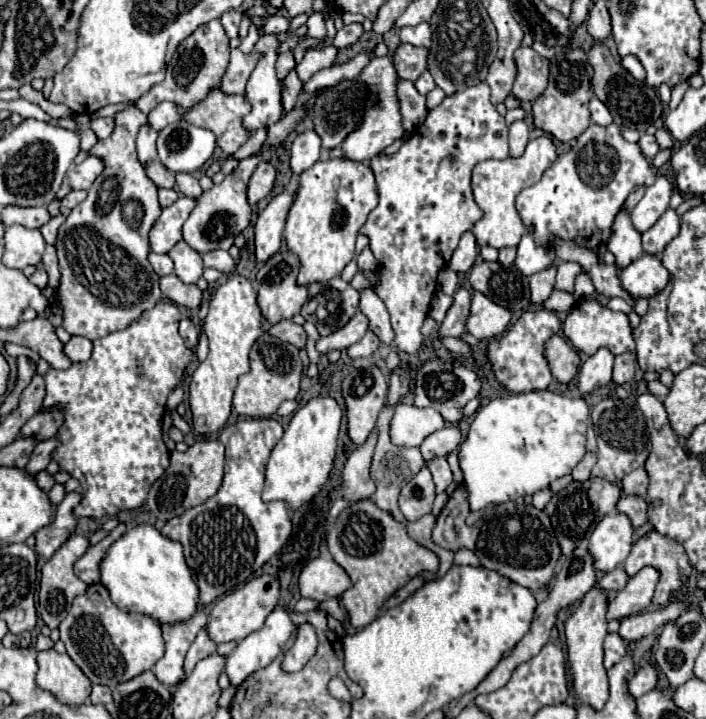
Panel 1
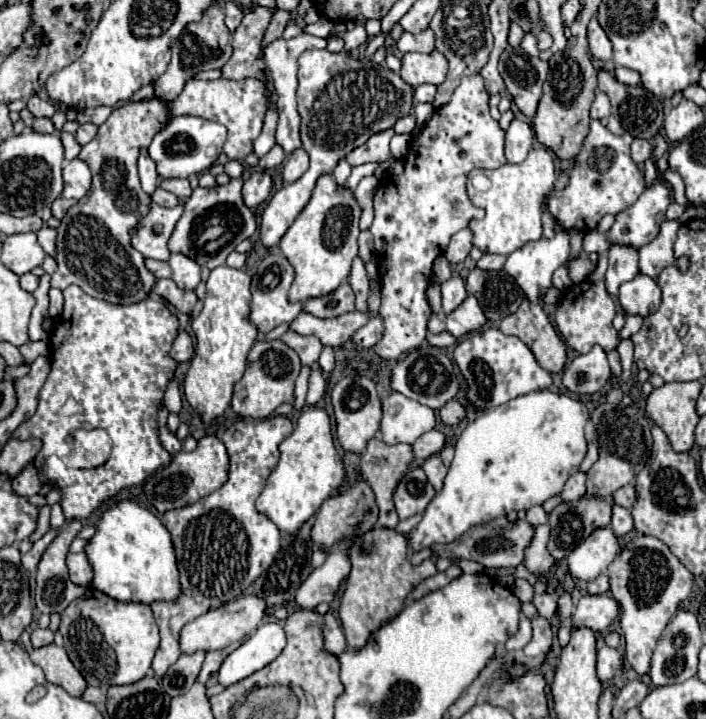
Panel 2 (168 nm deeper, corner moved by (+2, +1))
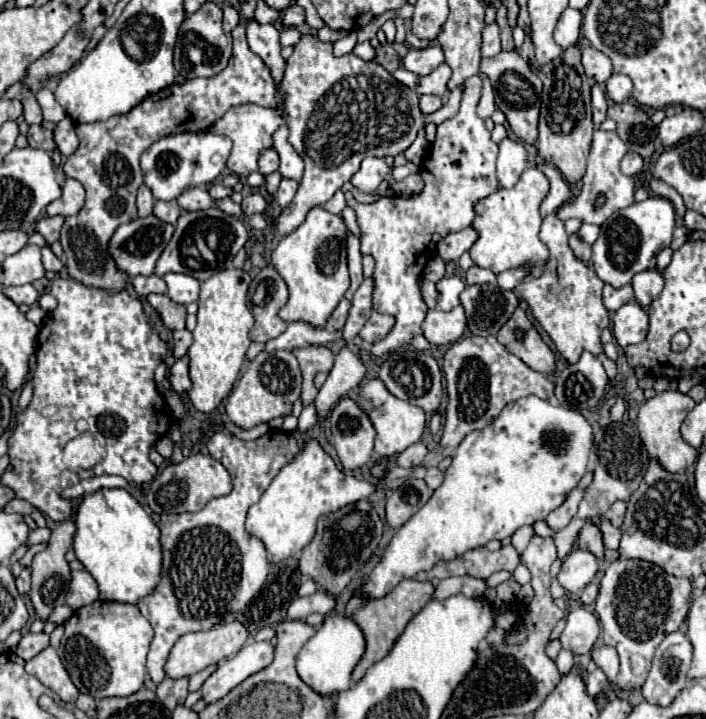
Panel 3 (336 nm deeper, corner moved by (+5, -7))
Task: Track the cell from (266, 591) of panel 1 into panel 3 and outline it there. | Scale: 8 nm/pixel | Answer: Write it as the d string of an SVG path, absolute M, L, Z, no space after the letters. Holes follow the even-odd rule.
M229 622L229 624L223 624L223 626L213 626L207 632L185 634L183 638L179 638L179 642L171 650L169 660L165 664L165 674L173 680L189 678L189 676L205 670L207 666L219 664L219 662L231 658L233 654L237 654L243 648L243 644L247 642L247 638L249 638L247 628L241 622Z

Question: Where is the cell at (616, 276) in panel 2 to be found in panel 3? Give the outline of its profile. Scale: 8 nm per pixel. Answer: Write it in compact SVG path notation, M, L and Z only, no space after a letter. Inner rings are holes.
M611 286L603 288L603 304L609 312L619 310L623 304L633 300L633 288L631 286L623 286L619 290L611 290Z

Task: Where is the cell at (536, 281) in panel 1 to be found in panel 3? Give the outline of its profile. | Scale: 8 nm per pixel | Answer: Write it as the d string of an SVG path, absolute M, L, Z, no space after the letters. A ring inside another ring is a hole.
M517 308L503 324L503 328L497 332L497 340L535 372L549 374L555 370L555 356L551 348L543 342L523 308Z

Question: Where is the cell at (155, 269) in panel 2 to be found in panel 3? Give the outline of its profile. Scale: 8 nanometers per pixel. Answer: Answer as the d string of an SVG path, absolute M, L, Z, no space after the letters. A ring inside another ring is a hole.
M151 274L151 276L135 276L131 280L135 292L139 296L149 296L149 294L165 294L167 290L167 284L163 282L163 278Z

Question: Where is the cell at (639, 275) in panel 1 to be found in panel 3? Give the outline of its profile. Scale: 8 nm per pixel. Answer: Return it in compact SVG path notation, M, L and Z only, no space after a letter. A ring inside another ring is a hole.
M627 302L613 314L611 332L621 348L639 344L647 334L647 312L637 302Z

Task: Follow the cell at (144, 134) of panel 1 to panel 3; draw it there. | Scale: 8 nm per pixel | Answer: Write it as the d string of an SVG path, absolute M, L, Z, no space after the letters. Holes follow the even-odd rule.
M141 186L137 192L137 210L139 210L139 218L145 218L153 212L153 204L155 198L151 194L151 190L147 190L147 186Z

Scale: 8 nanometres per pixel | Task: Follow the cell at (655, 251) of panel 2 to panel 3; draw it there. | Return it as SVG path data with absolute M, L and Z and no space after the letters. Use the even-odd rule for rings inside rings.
M657 268L645 270L643 274L637 274L633 278L633 290L635 290L635 302L643 310L647 310L663 290L663 276L657 272Z

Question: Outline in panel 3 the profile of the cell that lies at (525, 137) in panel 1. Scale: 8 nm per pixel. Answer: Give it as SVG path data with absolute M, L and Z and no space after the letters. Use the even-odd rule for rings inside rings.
M505 138L499 144L499 158L497 158L497 180L501 188L513 188L521 178L523 170L529 166L527 152L521 142Z

